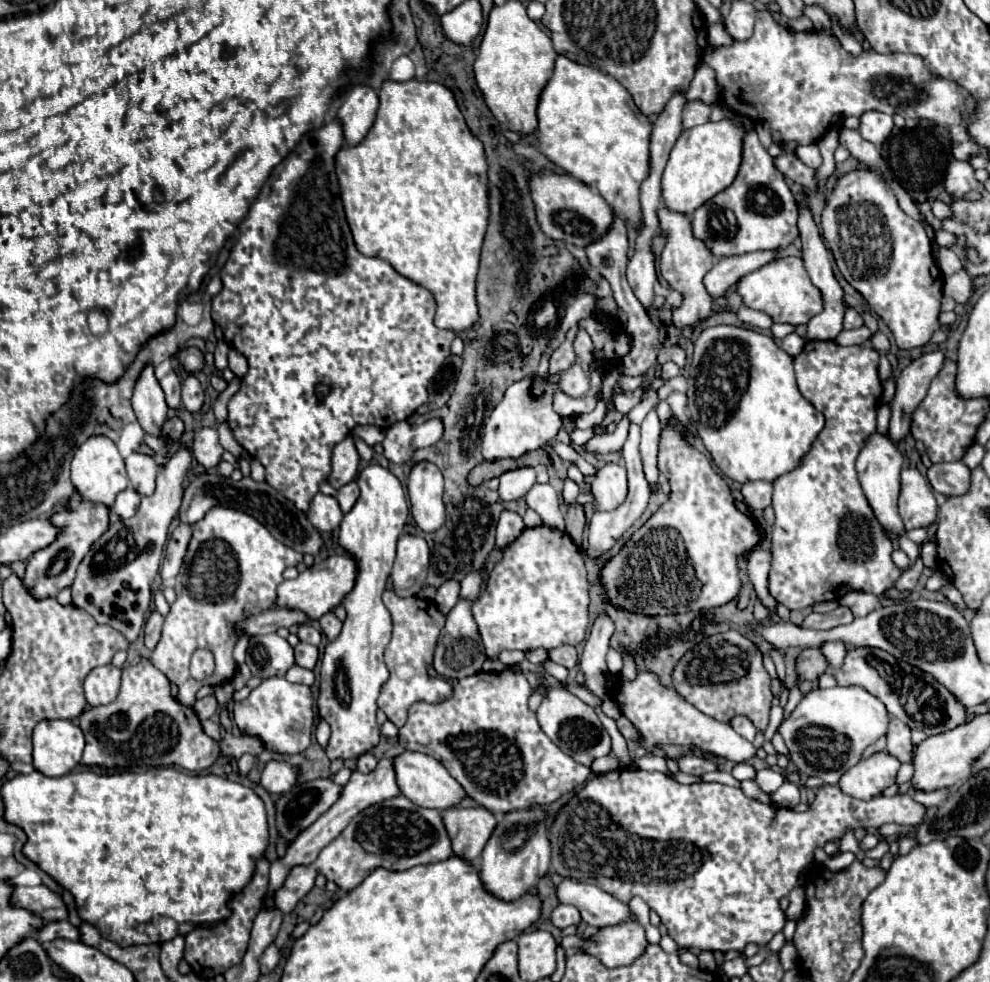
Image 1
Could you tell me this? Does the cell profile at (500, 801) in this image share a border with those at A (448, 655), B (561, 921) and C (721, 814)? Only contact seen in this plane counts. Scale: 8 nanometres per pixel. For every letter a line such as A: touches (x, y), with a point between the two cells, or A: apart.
A: touches (470, 675)
B: apart
C: touches (583, 783)

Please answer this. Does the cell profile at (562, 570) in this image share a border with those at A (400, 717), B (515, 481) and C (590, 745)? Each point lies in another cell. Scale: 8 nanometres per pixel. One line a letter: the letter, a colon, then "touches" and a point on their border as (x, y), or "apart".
A: apart
B: apart
C: apart

